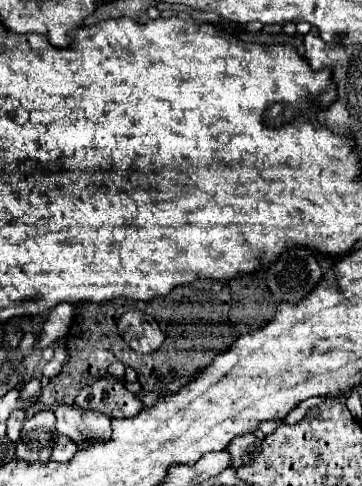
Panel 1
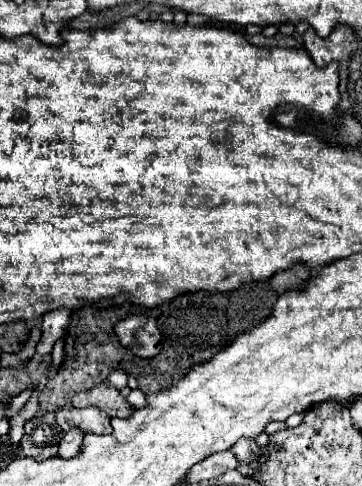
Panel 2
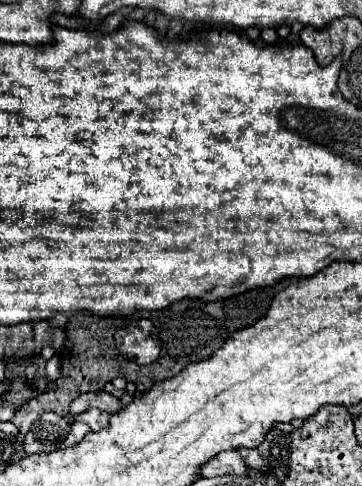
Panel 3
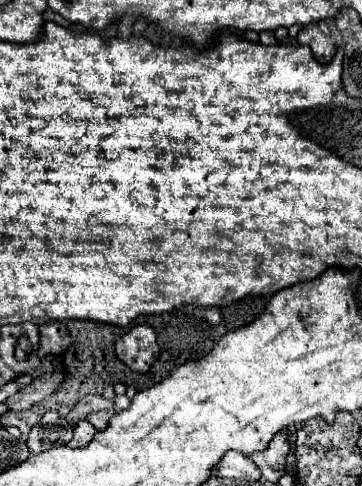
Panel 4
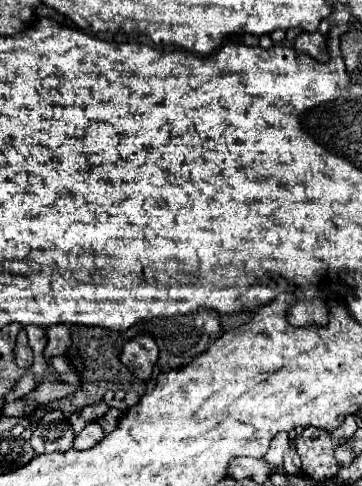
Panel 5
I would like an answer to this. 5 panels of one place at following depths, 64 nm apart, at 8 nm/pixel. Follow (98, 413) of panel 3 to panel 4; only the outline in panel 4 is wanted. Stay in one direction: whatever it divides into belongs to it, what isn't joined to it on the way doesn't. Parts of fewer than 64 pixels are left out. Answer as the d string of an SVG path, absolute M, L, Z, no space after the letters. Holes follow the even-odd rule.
M104 410L104 412L92 412L88 416L88 422L96 428L96 430L104 430L108 426L108 420L116 414L116 410Z

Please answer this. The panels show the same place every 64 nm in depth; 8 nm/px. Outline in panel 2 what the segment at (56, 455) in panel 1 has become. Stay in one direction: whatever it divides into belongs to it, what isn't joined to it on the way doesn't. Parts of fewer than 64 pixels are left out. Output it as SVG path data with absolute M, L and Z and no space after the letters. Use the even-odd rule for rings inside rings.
M70 432L70 434L64 434L62 440L60 440L60 448L58 448L58 456L64 458L64 460L70 460L74 454L78 454L80 450L80 444L82 444L82 432Z

